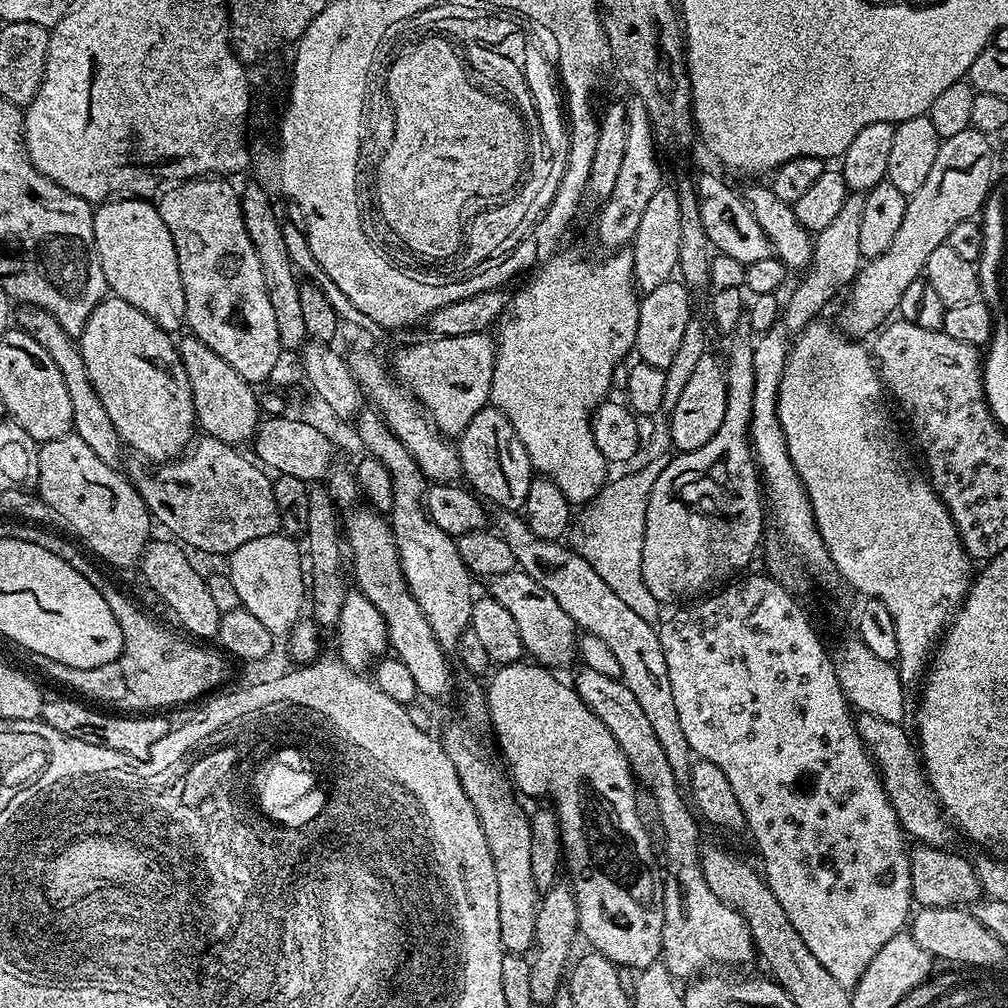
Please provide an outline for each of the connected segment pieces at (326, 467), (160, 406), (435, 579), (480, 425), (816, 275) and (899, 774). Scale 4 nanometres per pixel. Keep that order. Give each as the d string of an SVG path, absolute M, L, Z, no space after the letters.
M285 414L261 419L254 437L255 459L265 469L273 468L273 473L282 476L293 476L305 482L323 481L334 464L331 438L326 433L319 432L314 425L307 424L304 420L291 420L290 417Z
M109 295L96 307L94 314L90 314L78 337L78 347L86 362L86 370L90 370L90 382L94 382L98 398L102 398L102 407L106 414L110 414L110 422L114 422L121 441L127 447L129 444L133 453L148 461L169 461L175 460L193 443L198 432L194 398L190 378L186 378L186 370L180 361L177 341L146 318L142 310L134 310L130 302Z
M374 408L363 409L357 416L355 426L358 438L369 455L375 457L386 470L390 470L390 478L394 482L394 502L390 513L392 532L396 535L396 549L400 552L400 565L408 583L408 589L418 602L422 614L426 614L426 622L430 622L430 630L446 650L459 645L462 634L469 631L472 622L472 583L474 577L462 562L462 554L458 554L456 540L446 534L446 530L438 530L428 517L424 506L424 497L430 487L429 481L411 456L403 442L399 440L385 423L383 415Z
M485 406L470 418L470 426L458 437L460 470L463 479L477 496L489 505L497 504L497 509L519 513L527 502L530 484L534 477L531 460L526 454L526 446L518 438L510 418L497 408Z
M850 194L842 202L842 210L821 232L815 233L811 263L808 264L800 285L788 296L788 304L782 308L782 323L789 333L798 334L808 324L821 315L820 312L836 296L840 287L851 285L862 267L862 257L858 246L858 233L862 227L862 206L864 196Z
M860 714L856 716L856 729L864 748L876 764L876 771L879 772L880 780L890 798L890 806L894 808L894 814L898 814L900 828L908 831L913 836L913 841L947 849L952 836L954 837L954 829L946 819L944 809L932 792L932 787L928 785L920 753L910 732L908 737L907 727L904 724L885 722L882 718Z

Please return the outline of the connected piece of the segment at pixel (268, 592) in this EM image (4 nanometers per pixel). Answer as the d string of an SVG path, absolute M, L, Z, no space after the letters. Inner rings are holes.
M287 534L254 538L234 549L226 560L226 573L238 592L240 607L254 614L254 618L274 634L287 633L302 616L300 583L303 580L305 583L306 568L302 563L301 549L298 544L296 549L296 544L297 541Z

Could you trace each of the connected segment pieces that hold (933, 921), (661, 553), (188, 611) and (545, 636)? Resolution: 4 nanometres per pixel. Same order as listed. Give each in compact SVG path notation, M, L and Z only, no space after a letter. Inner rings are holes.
M967 907L923 908L911 917L910 934L914 942L937 961L949 960L952 964L969 964L972 968L988 968L1005 963L1006 945L998 942L990 930L972 916Z
M744 315L728 338L728 360L726 359L724 364L727 400L722 426L705 446L673 455L654 482L647 504L642 574L648 590L658 603L680 604L709 593L739 575L739 571L749 564L758 548L762 528L764 524L766 526L766 514L759 469L750 435L754 382L758 379L758 374L754 370L755 337L756 333L750 326L748 316Z
M153 539L144 547L138 572L144 575L145 582L164 599L165 606L180 619L179 627L189 637L199 638L204 642L208 642L208 639L211 641L218 634L222 613L217 603L213 601L210 590L207 589L205 577L202 574L200 576L199 570L188 561L189 553L175 539L165 539Z
M513 570L498 574L487 581L487 595L492 596L503 606L518 625L518 634L522 634L525 653L535 663L549 669L568 668L578 660L578 629L576 623L558 606L558 601L546 586L538 586L530 574Z

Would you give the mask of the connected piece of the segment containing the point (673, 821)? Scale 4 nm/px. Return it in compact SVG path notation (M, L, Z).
M581 667L579 669L580 673L577 674L576 680L574 679L574 687L576 693L582 698L582 702L586 702L588 709L596 715L602 723L606 726L606 730L610 730L610 734L614 734L614 738L620 743L620 748L626 754L628 759L628 764L632 767L632 775L636 777L637 781L641 785L644 784L648 787L648 792L650 795L656 799L656 812L660 815L660 828L664 831L664 852L668 855L668 877L665 875L662 880L662 887L664 890L664 925L662 926L662 946L660 947L662 953L662 962L670 970L670 974L677 978L683 978L683 976L688 976L687 978L696 978L701 974L707 973L708 968L711 964L748 964L754 960L754 945L752 943L752 935L750 930L746 926L746 922L742 918L742 914L736 911L735 908L731 908L729 904L724 904L720 899L714 894L714 890L710 890L710 886L706 886L706 878L702 878L702 866L700 865L700 850L701 841L700 840L700 828L696 825L696 820L692 817L694 815L693 809L690 807L689 801L686 799L684 801L684 796L682 793L681 785L676 783L674 774L670 770L670 762L666 762L666 754L662 750L662 746L658 742L658 738L654 738L654 730L650 726L650 721L646 718L645 712L642 710L642 705L638 703L638 698L634 698L634 694L630 694L630 690L625 686L624 681L615 677L607 676L606 674L598 674L598 670L590 670L589 668Z

